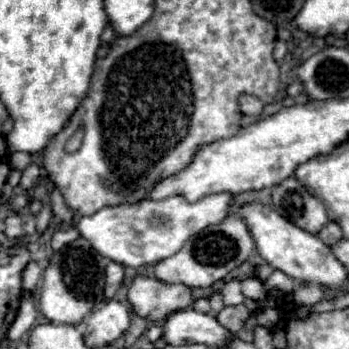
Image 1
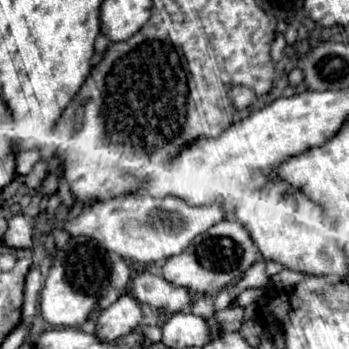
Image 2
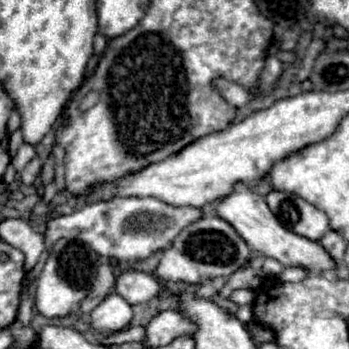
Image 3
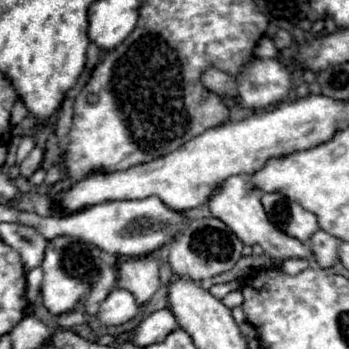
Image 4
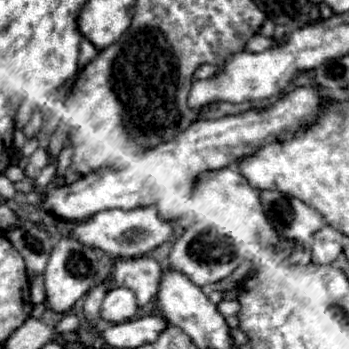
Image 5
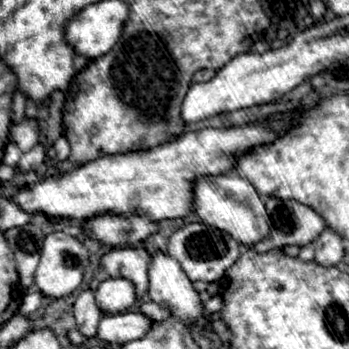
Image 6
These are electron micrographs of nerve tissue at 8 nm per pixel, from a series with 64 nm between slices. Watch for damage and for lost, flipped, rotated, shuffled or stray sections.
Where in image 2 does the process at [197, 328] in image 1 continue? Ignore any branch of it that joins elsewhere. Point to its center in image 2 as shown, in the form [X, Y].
[180, 331]

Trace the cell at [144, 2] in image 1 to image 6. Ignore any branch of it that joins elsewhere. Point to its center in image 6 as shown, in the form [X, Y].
[96, 29]

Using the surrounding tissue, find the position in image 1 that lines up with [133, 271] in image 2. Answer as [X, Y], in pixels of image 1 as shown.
[124, 273]

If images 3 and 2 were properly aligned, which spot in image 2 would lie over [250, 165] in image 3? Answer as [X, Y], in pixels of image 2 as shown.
[246, 163]

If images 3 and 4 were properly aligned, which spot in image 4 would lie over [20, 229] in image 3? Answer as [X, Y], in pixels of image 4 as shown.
[16, 228]

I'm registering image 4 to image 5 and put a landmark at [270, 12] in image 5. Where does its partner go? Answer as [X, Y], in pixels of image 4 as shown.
[272, 15]

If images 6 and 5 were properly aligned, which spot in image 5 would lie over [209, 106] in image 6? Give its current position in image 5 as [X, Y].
[207, 98]

